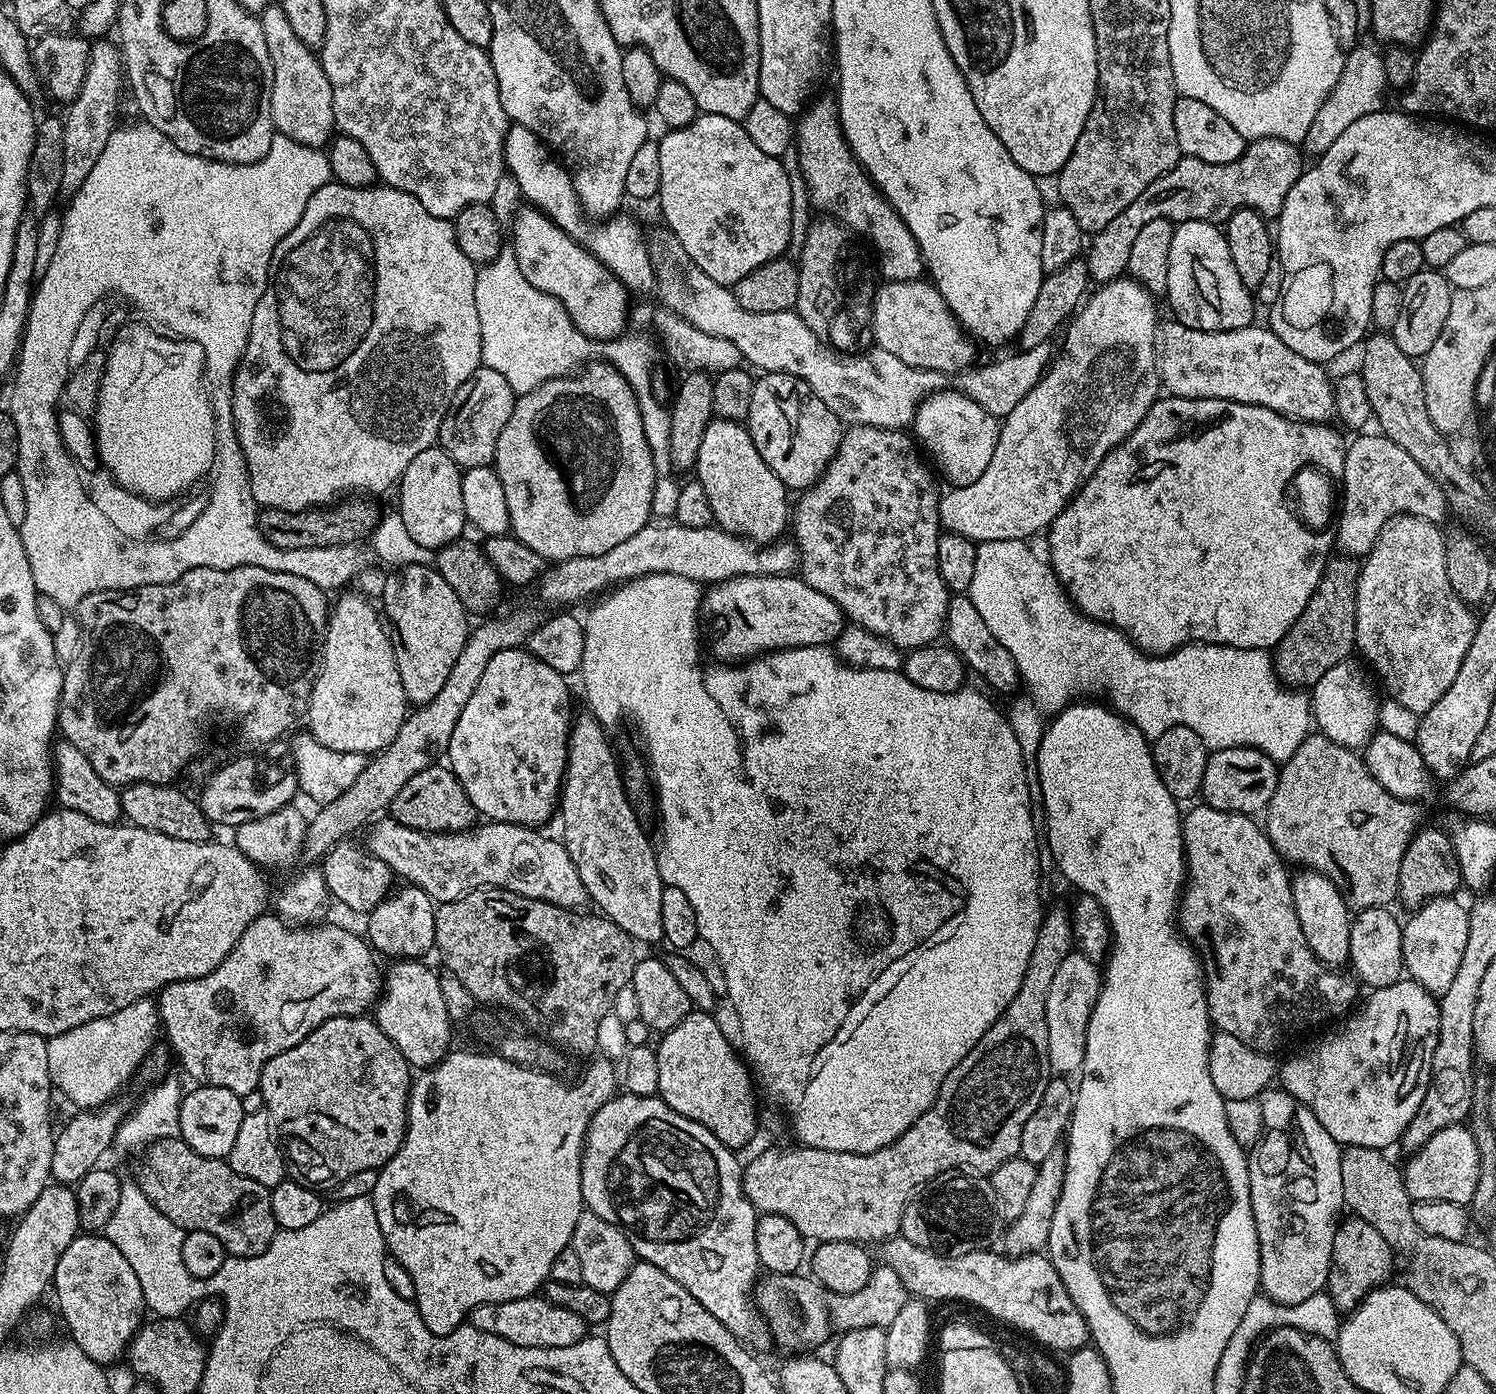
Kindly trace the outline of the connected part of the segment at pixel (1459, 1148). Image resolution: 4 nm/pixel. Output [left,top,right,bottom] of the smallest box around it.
[1403,1124,1480,1205]

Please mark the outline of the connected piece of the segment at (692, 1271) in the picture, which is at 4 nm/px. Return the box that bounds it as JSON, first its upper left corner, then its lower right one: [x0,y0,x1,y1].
[580,1094,766,1342]

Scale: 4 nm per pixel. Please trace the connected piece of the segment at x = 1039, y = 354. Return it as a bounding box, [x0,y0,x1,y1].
[955,343,1054,418]

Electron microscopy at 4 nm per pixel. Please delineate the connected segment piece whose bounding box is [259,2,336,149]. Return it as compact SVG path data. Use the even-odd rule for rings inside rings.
M273 2L267 10L259 13L259 18L266 34L266 54L270 54L274 70L270 90L273 129L279 135L294 138L294 142L302 142L302 146L323 149L333 139L336 115L330 78L326 78L319 55L294 34L290 18L286 18L286 10L279 3Z

